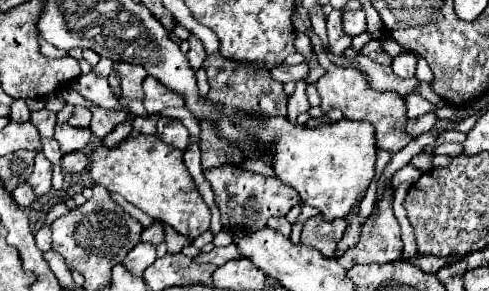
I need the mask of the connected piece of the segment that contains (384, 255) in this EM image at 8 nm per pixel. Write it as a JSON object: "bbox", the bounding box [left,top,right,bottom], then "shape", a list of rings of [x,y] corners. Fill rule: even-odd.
{"bbox":[337,182,403,270],"shape":[[[391,182],[385,184],[383,190],[383,198],[375,202],[373,212],[367,216],[367,220],[361,224],[361,236],[359,242],[355,246],[351,246],[341,258],[337,258],[337,262],[349,270],[355,264],[385,264],[385,262],[395,262],[401,260],[401,252],[403,252],[403,242],[401,242],[401,230],[399,230],[399,222],[393,214],[393,186]]]}

